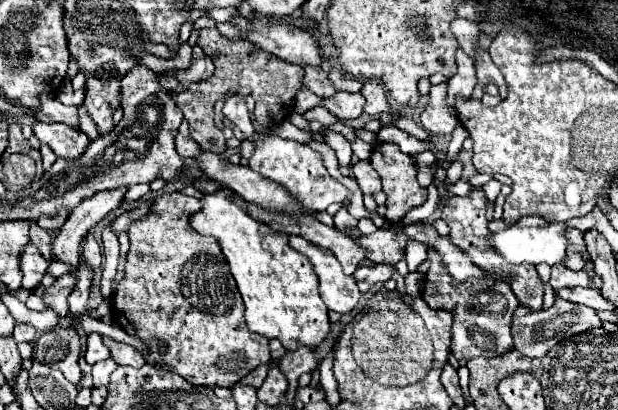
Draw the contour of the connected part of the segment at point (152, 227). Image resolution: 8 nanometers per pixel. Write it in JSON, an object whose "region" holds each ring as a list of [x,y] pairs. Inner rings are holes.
{"region":[[[163,193],[153,199],[151,211],[137,219],[129,227],[131,251],[127,255],[125,277],[117,285],[113,299],[113,319],[125,333],[137,335],[149,345],[149,359],[165,363],[173,373],[195,385],[221,385],[231,387],[249,375],[261,363],[269,363],[269,339],[249,331],[243,319],[243,299],[237,291],[235,279],[227,267],[221,245],[215,237],[203,237],[195,233],[189,217],[199,211],[201,201],[181,193]],[[209,307],[231,307],[227,313],[215,313]],[[157,341],[167,341],[167,353],[159,355]]]}

